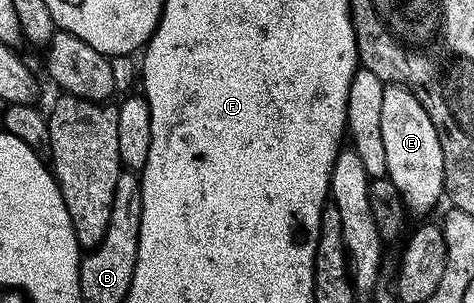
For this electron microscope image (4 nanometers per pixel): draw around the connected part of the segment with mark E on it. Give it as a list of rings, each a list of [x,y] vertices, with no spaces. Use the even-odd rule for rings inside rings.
[[[386,86],[383,93],[383,142],[387,149],[387,176],[401,194],[408,210],[415,216],[425,215],[437,207],[445,195],[445,158],[439,133],[419,105],[415,93],[406,87]]]

